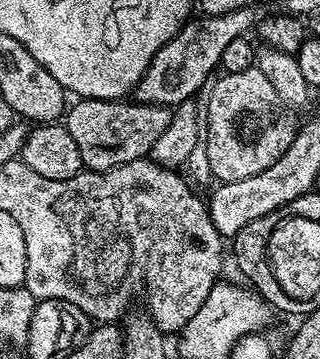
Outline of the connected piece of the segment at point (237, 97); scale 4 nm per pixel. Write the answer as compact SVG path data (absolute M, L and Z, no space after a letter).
M256 66L242 72L218 75L208 92L209 105L204 105L203 108L203 152L205 148L205 160L209 163L209 172L214 176L214 181L226 184L251 178L267 170L267 166L271 166L285 153L287 146L291 146L295 124L293 128L293 120L289 117L290 109L281 101L279 94L275 94L275 86L267 82L265 75Z

